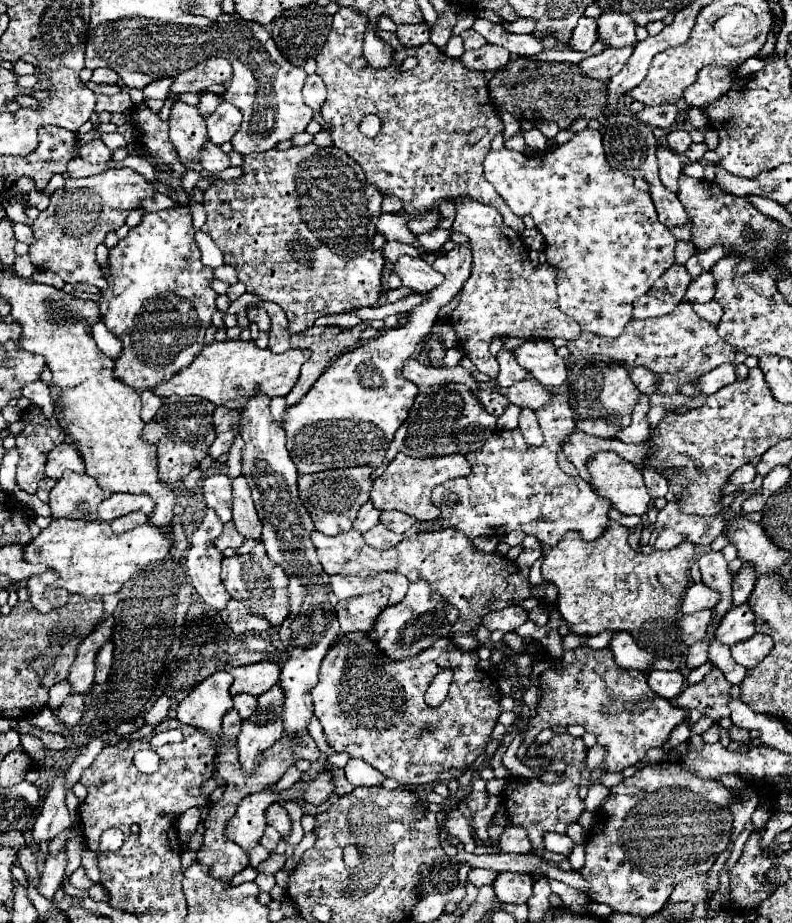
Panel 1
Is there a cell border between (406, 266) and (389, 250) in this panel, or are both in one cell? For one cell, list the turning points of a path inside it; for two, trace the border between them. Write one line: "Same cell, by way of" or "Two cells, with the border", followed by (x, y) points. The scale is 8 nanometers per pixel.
Two cells, with the border (394, 264), (397, 264), (399, 257), (402, 256), (409, 256), (414, 258), (422, 257)

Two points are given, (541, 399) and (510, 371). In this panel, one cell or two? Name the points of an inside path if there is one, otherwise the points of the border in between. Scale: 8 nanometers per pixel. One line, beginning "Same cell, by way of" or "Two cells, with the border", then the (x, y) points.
Two cells, with the border (500, 388), (508, 389), (511, 385), (514, 385), (519, 381), (524, 381), (525, 379), (531, 377)

